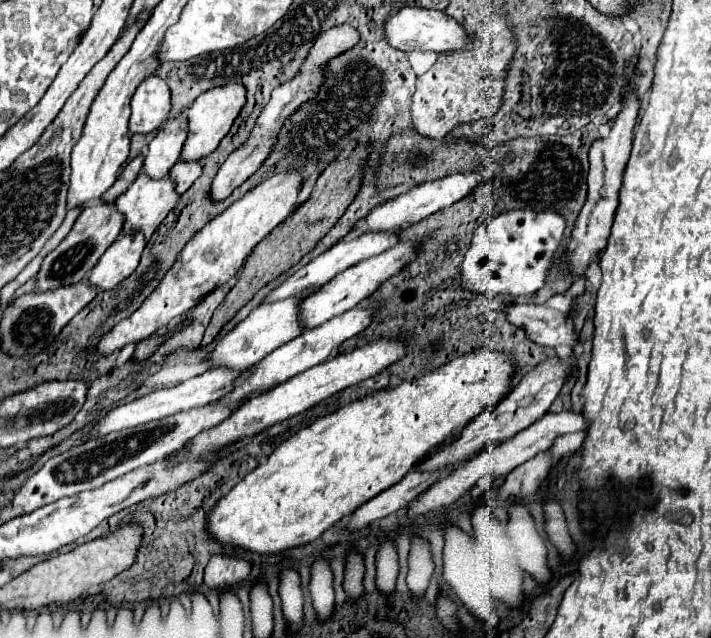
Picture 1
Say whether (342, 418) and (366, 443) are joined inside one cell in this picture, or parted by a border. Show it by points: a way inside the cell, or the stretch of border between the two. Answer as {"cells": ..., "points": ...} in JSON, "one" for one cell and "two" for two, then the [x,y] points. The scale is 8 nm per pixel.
{"cells":"one","points":[[368,440]]}

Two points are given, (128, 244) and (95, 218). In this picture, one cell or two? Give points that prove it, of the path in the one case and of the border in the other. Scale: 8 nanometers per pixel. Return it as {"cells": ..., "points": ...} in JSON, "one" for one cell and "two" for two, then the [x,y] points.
{"cells":"two","points":[[87,279],[91,269],[99,262],[103,253],[122,236],[122,232]]}

